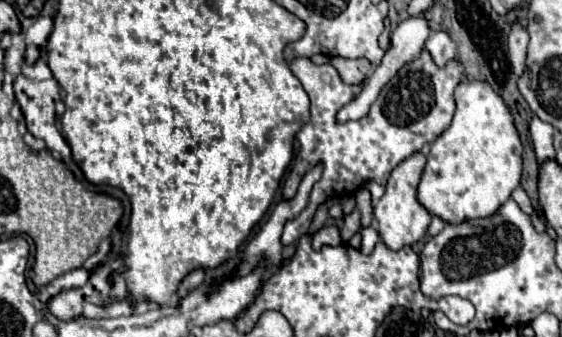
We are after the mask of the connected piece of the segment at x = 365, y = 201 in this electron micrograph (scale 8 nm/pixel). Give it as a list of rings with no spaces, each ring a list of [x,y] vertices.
[[[360,187],[354,195],[356,195],[356,209],[358,209],[360,215],[362,215],[362,225],[364,225],[364,227],[372,225],[372,203],[370,203],[370,193],[368,193],[368,189]]]

